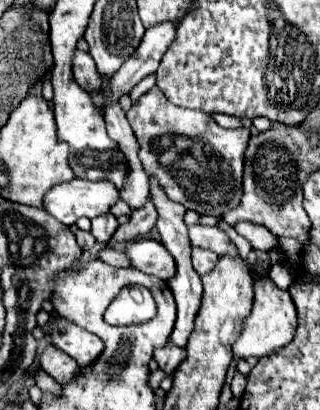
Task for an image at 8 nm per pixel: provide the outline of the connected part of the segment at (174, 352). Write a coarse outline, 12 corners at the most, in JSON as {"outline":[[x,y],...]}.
{"outline":[[167,342],[153,352],[159,368],[173,374],[185,350]]}

